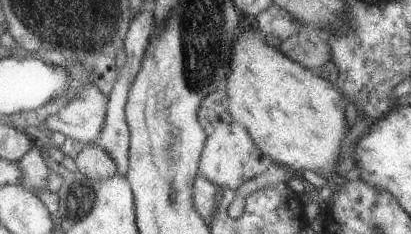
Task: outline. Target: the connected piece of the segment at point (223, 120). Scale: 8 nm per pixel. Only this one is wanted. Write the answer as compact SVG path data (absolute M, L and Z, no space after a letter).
M222 87L210 93L202 101L198 111L199 121L206 131L206 145L200 162L199 176L220 188L239 189L251 178L262 174L275 165L276 161L265 155L253 141L247 128L236 122L226 104L227 91Z

